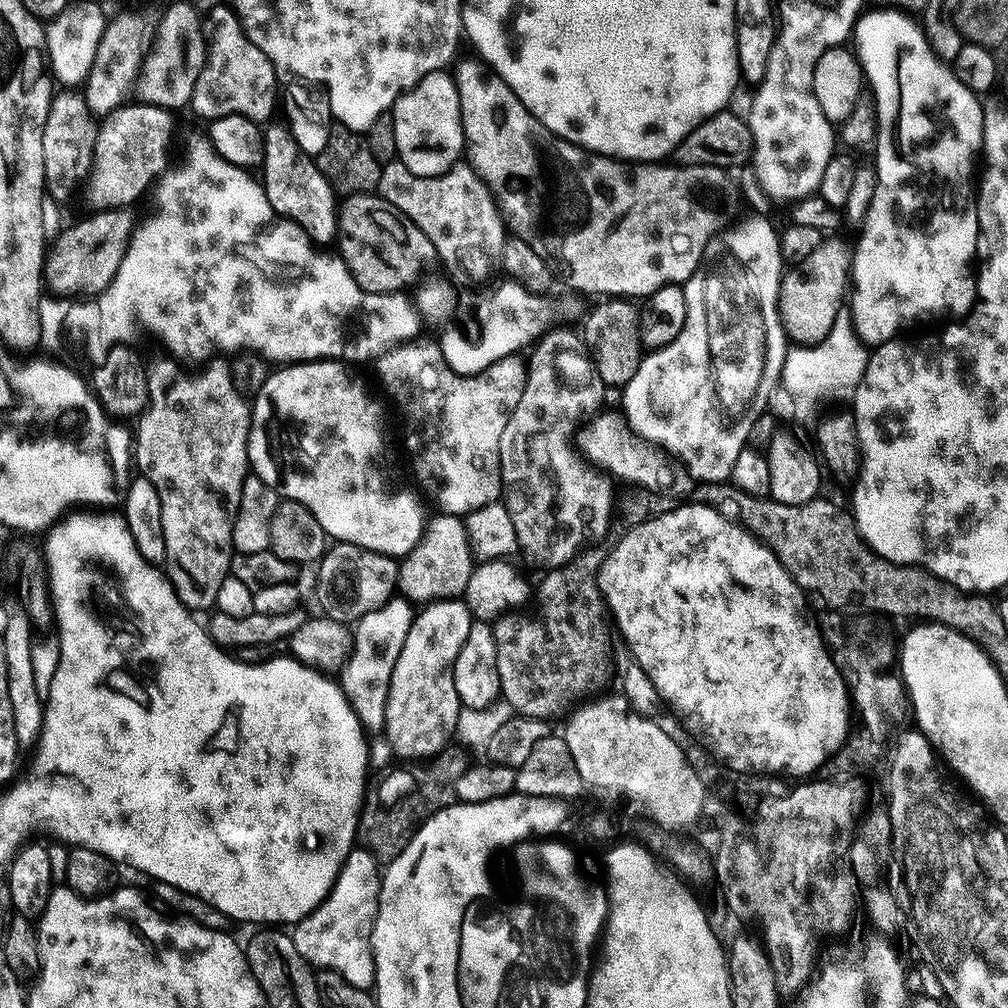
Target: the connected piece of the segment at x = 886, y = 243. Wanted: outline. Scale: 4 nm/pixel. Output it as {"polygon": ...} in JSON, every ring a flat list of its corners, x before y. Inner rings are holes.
{"polygon":[[876,8,876,9,874,9,874,10,873,10,873,12,871,12,871,10,868,10,868,11,865,11,865,12,864,12,864,13,863,13,863,15,861,15,861,17,860,17,860,19,859,19,859,20,857,20,857,22,856,22,856,26,855,26,855,29,854,29,854,41,855,41,855,40,856,40,856,44,855,44,855,43,854,43,854,51,855,51,855,53,856,53,856,58,857,58,857,60,859,60,859,62,860,62,860,69,861,69,861,70,863,70,863,72,864,72,864,79,865,79,865,81,866,81,866,88,867,88,867,91,868,91,868,92,869,92,869,93,870,93,870,92,871,92,871,91,872,91,872,97,870,97,870,100,871,100,871,103,872,103,872,104,873,104,873,105,874,105,874,109,875,109,875,118,876,118,876,134,875,134,875,141,874,141,874,149,875,149,875,148,876,148,876,164,875,164,875,163,874,163,874,171,875,171,875,174,876,174,876,189,875,189,875,190,874,190,874,194,873,194,873,195,872,195,872,197,871,197,871,198,870,198,870,206,869,206,869,207,868,207,868,212,867,212,867,213,866,213,866,215,864,215,864,222,863,222,863,225,862,225,862,227,861,227,861,228,860,228,860,229,859,229,859,232,860,232,860,231,861,231,861,232,860,232,860,241,858,241,858,242,857,242,857,244,856,244,856,252,855,252,855,248,854,248,854,251,853,251,853,252,852,252,852,253,851,253,851,256,850,256,850,259,851,259,851,267,850,267,850,284,851,284,851,287,852,287,852,289,851,289,851,292,850,292,850,298,851,298,851,294,852,294,852,304,850,304,850,311,851,311,851,313,852,313,852,325,853,325,853,327,854,327,854,328,855,328,855,331,856,331,856,333,857,333,857,335,858,335,858,336,859,336,859,337,860,337,860,338,861,338,861,340,862,340,862,341,863,341,863,342,864,342,864,344,865,344,865,345,868,345,868,346,875,346,875,345,877,345,877,344,885,344,885,342,887,342,887,341,888,341,888,340,890,340,890,339,893,339,893,337,895,337,895,336,896,336,896,335,897,335,897,333,899,333,899,332,896,332,896,331,898,331,898,330,899,330,899,328,900,328,900,324,904,324,904,323,906,323,906,322,907,322,907,320,912,320,912,319,914,319,914,318,915,318,915,316,944,316,944,315,948,315,948,318,963,318,963,317,965,317,965,316,967,316,967,315,968,315,968,313,969,313,969,312,971,312,971,310,972,310,972,305,973,305,973,304,975,304,975,303,976,303,976,277,975,277,975,275,974,275,974,261,975,261,975,260,976,260,976,243,977,243,977,242,978,242,978,210,977,210,977,209,976,209,976,193,977,193,977,189,976,189,976,188,975,188,975,187,974,187,974,176,973,176,973,180,972,180,972,171,974,171,974,170,975,170,975,168,976,168,976,171,977,171,977,168,978,168,978,157,979,157,979,156,980,156,980,155,981,155,981,152,982,152,982,149,983,149,983,147,984,147,984,106,983,106,983,103,982,103,982,100,981,100,981,97,980,97,980,96,979,96,979,95,977,95,977,93,975,93,975,92,971,92,971,90,970,90,970,89,968,89,968,87,966,87,966,86,965,86,965,85,964,85,964,84,963,84,963,82,962,82,962,81,960,81,960,79,959,79,959,78,957,78,957,77,956,77,956,74,955,74,955,71,954,71,954,69,953,69,953,67,952,67,952,65,951,65,951,63,948,63,948,62,945,62,945,61,943,61,943,60,941,60,941,59,940,59,940,57,939,57,939,56,937,56,937,55,936,55,936,51,934,51,934,49,933,49,933,48,932,48,932,46,931,46,931,44,930,44,930,42,929,42,929,41,928,41,928,38,927,38,927,36,926,36,926,34,925,34,925,33,924,33,924,29,923,29,923,27,921,27,921,25,920,25,920,24,919,24,919,23,917,23,917,21,916,21,916,24,915,24,915,22,914,22,914,21,912,21,912,20,911,20,911,18,910,18,910,17,908,17,908,16,907,16,907,14,906,14,906,13,908,13,908,12,907,12,907,11,904,11,904,10,901,10,901,11,902,11,902,12,899,12,899,10,898,10,898,9,896,9,896,8]]}

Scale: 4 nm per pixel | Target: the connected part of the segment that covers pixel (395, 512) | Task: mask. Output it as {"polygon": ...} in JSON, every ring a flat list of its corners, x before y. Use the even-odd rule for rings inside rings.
{"polygon":[[310,360,277,368,280,368,277,372,276,369,269,371,268,377,261,388,255,392,254,399,250,404,252,421,248,431,248,462,251,471,258,478,262,478,262,482,266,482,266,486,274,489,277,496,294,502,302,502,302,506,306,506,306,510,310,510,310,514,314,514,314,518,318,518,318,526,322,526,324,533,333,541,362,546,366,550,377,552,383,556,393,558,407,556,408,552,414,550,417,542,424,537,426,515,424,516,424,504,420,501,419,494,412,488,392,488,387,474,384,473,383,406,368,393,367,386,348,369,351,367,347,363,338,360]]}

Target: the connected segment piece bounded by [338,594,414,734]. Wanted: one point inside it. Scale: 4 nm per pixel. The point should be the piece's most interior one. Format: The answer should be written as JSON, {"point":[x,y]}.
{"point":[376,640]}

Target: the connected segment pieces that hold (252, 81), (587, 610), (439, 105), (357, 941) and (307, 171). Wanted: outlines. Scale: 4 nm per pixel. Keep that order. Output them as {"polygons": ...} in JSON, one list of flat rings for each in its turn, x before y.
{"polygons":[[[227,3,216,4,206,12,206,24,208,59,204,61,204,69,194,86,191,111,205,116,208,122,230,114,257,122,270,119,272,111,278,108,278,69,272,65,270,58,266,58,266,54,262,54,262,50,258,50,258,46,254,46,254,42,250,42,239,17]],[[581,551,568,564,547,573,548,589,540,596,544,628,528,620,495,621,492,633,498,654,500,696,513,713,539,720,552,718,586,688,596,688,610,676,610,648,604,630,606,605,596,575,601,557]],[[447,71,426,74,426,78,422,78,409,92,404,92,394,101,390,111,394,122,396,154,410,174,440,176,449,172,465,155,460,99,455,79]],[[363,846,353,847,340,868,334,886,325,900,306,918,291,929,294,950,302,954,313,969,328,968,329,973,341,976,350,986,371,989,376,980,372,958,372,927,378,914,378,894,382,875,381,861]],[[287,127,267,129,264,132,264,163,262,183,264,193,277,217,291,221,308,235,313,245,328,244,338,236,338,196,329,182,318,170,315,159,294,142]]]}

